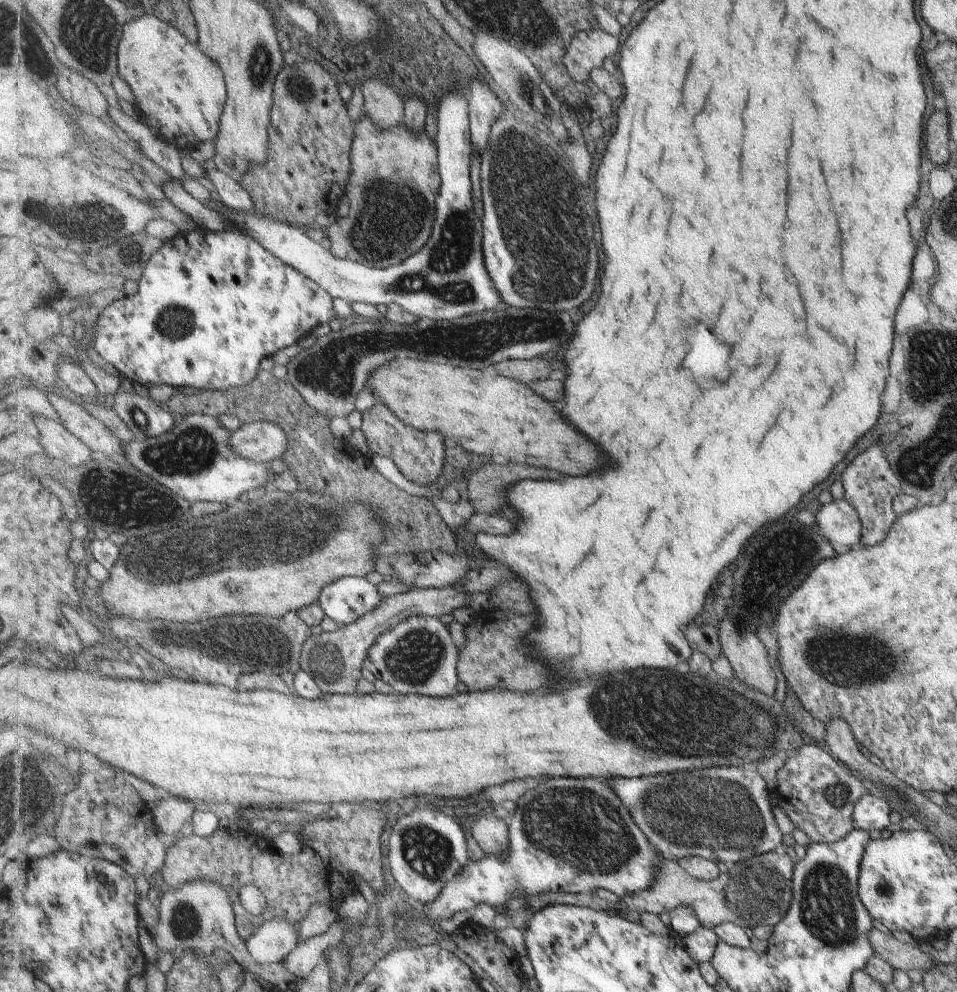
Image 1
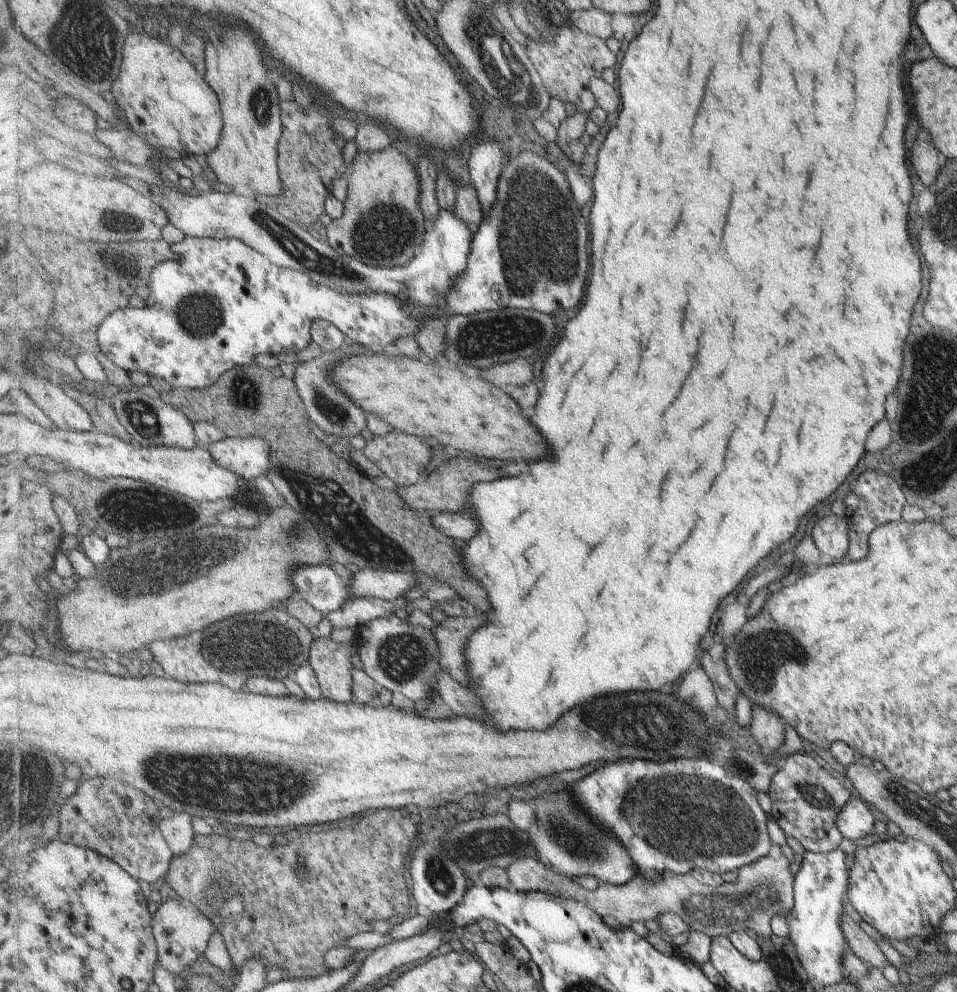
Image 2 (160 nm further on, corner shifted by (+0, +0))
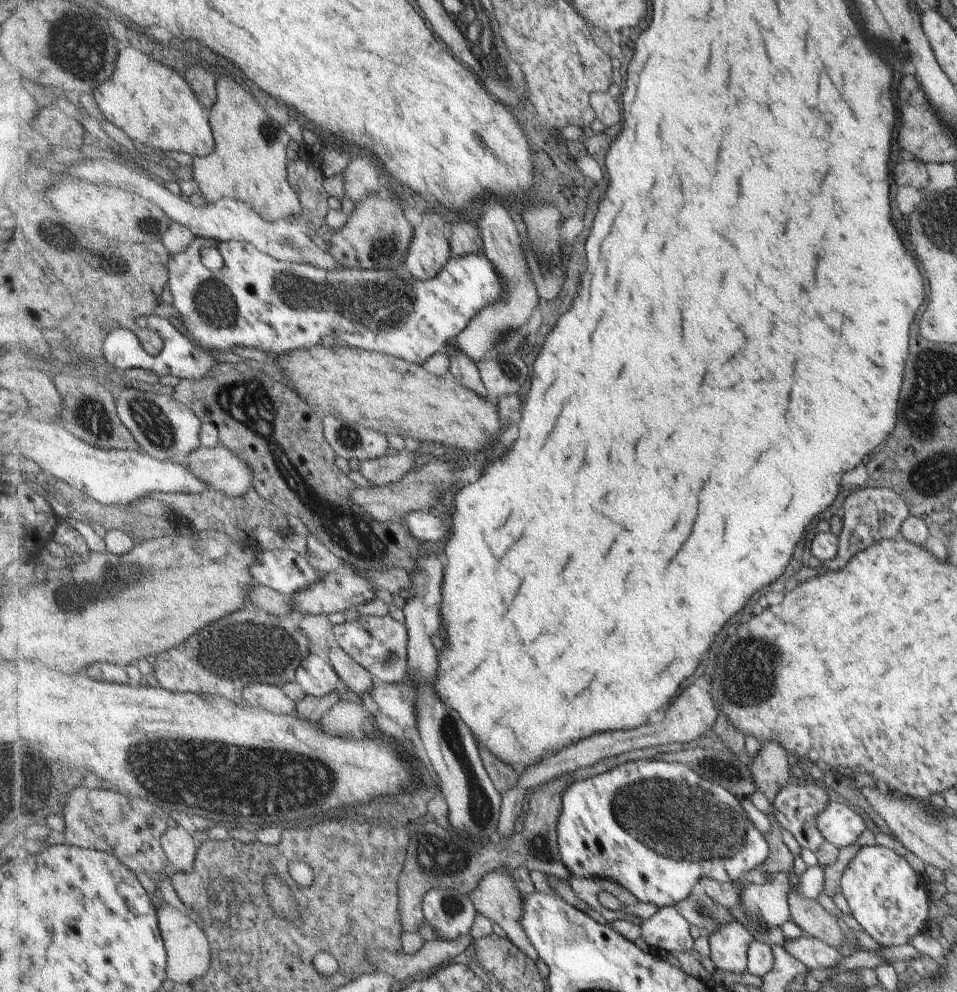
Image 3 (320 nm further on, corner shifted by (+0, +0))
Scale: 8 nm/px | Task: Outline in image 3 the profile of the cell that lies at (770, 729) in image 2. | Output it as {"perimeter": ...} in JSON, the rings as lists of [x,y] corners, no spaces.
{"perimeter":[[[767,741],[754,760],[749,760],[752,780],[758,791],[773,803],[776,795],[790,782],[790,767],[787,752],[781,744]]]}

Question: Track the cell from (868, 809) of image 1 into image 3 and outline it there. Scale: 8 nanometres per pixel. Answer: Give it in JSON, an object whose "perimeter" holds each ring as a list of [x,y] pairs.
{"perimeter":[[[834,801],[817,814],[815,823],[824,840],[838,849],[855,844],[856,838],[866,829],[858,812],[844,803]]]}

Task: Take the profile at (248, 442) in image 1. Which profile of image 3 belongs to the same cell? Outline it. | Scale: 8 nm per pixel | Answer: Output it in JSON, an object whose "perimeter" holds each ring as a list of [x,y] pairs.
{"perimeter":[[[202,446],[191,452],[185,463],[212,490],[219,490],[230,496],[244,496],[254,484],[254,469],[223,446]]]}

